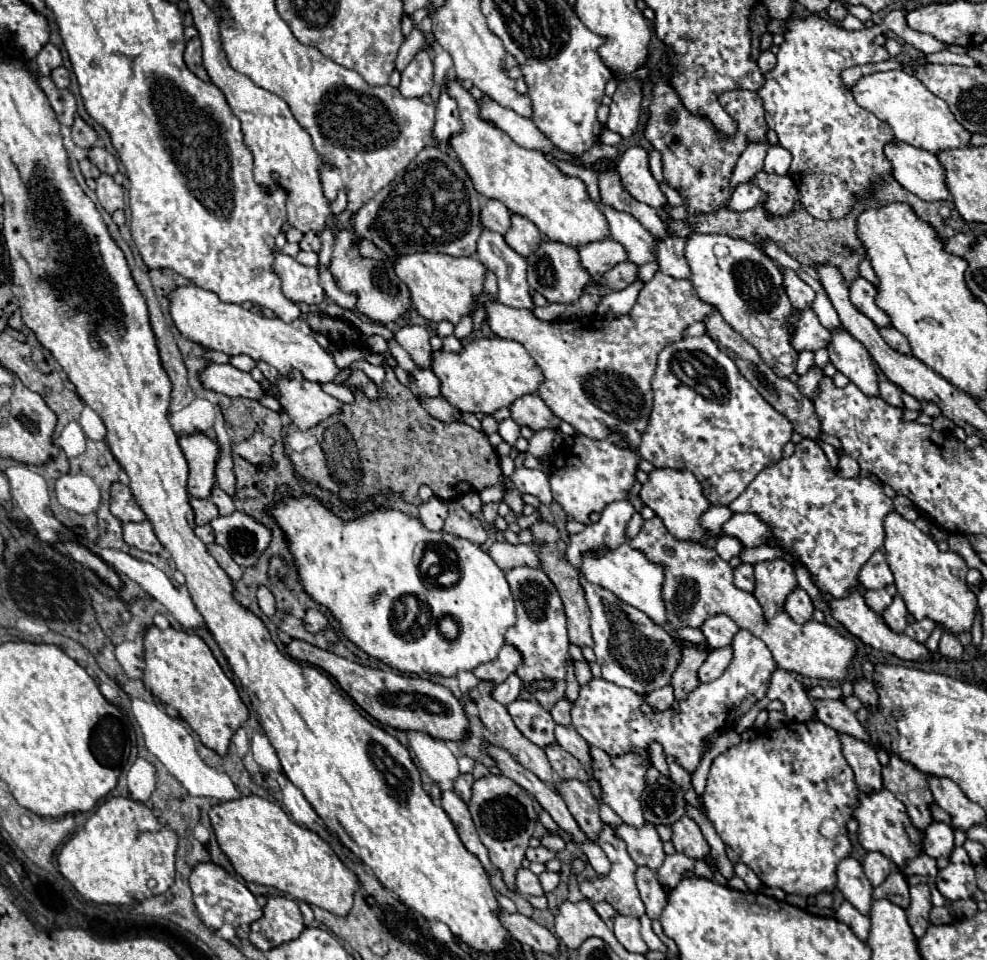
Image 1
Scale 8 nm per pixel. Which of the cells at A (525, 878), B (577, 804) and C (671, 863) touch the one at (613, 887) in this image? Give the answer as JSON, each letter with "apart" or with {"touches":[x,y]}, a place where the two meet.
{"A":"apart","B":{"touches":[598,831]},"C":"apart"}

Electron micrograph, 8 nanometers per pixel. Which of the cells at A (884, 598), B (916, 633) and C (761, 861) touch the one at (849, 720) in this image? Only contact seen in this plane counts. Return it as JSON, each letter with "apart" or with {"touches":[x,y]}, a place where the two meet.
{"A":"apart","B":"apart","C":{"touches":[826,725]}}

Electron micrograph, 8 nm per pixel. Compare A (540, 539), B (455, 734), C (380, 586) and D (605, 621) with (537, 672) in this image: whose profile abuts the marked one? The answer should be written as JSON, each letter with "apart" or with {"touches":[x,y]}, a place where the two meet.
{"A":{"touches":[561,601]},"B":"apart","C":{"touches":[513,603]},"D":"apart"}

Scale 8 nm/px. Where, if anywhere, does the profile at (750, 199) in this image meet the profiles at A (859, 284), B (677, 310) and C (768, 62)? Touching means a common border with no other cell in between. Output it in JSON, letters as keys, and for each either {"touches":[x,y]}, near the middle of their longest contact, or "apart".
{"A":"apart","B":"apart","C":"apart"}

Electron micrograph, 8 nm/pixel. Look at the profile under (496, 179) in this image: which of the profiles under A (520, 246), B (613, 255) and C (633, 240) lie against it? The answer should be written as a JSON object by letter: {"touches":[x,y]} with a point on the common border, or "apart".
{"A":{"touches":[531,221]},"B":{"touches":[593,240]},"C":{"touches":[606,221]}}

